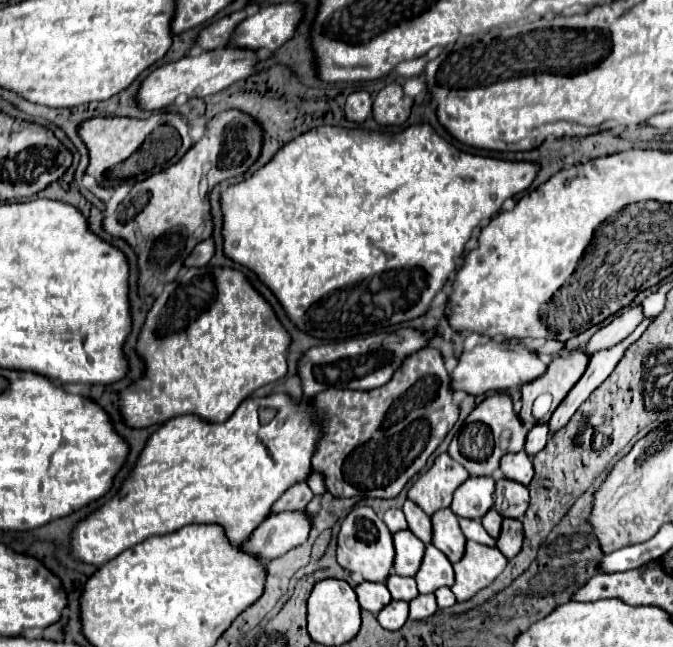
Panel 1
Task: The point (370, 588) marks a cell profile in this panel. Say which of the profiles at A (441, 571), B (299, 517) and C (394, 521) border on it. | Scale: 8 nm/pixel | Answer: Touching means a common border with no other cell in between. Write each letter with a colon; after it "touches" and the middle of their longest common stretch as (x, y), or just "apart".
A: apart
B: apart
C: apart

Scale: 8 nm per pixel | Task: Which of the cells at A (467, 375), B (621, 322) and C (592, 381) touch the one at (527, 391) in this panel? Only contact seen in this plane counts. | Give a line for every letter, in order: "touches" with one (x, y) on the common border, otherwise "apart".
A: touches (538, 376)
B: touches (585, 353)
C: touches (575, 383)

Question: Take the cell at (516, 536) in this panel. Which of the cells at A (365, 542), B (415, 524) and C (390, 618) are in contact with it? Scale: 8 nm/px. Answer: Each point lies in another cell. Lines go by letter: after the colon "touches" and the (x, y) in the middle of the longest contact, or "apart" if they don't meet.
A: apart
B: apart
C: apart

